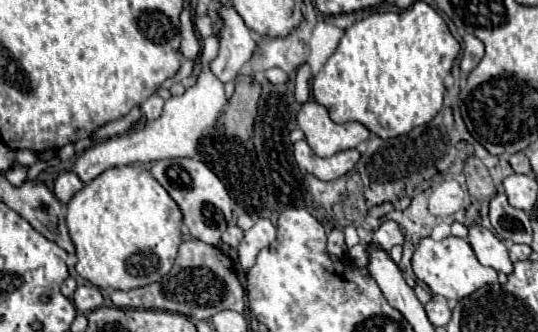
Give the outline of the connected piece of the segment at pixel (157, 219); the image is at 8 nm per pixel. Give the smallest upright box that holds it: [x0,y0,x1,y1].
[67,165,183,289]

